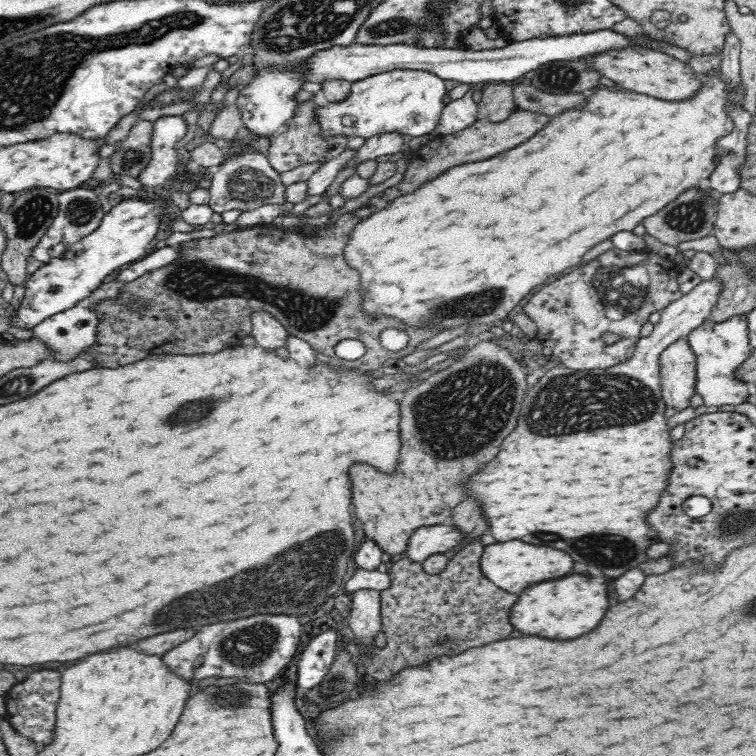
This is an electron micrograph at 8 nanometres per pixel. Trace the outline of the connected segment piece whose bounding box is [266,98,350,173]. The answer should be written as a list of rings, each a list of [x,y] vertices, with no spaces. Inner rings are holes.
[[[312,98],[299,103],[293,118],[272,138],[266,156],[274,170],[282,173],[311,162],[320,161],[324,164],[346,150],[350,136],[332,136],[332,138],[321,136],[319,124],[315,120],[315,110],[318,107]]]

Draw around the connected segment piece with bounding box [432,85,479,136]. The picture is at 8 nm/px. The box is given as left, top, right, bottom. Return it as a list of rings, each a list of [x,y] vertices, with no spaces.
[[[469,86],[469,91],[463,97],[445,103],[442,114],[440,114],[440,120],[438,120],[438,126],[432,132],[433,135],[454,134],[479,120],[477,115],[478,105],[472,99],[472,94],[478,87]]]

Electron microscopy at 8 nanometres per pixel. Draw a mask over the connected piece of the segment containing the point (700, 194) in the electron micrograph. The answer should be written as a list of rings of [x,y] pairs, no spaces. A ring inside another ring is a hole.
[[[700,185],[685,190],[672,202],[669,202],[662,210],[643,220],[647,233],[657,238],[664,244],[678,246],[680,242],[698,240],[712,234],[717,219],[717,195],[716,192],[706,193],[705,187]]]

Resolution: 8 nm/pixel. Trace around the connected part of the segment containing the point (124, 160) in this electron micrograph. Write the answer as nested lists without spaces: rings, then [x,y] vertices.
[[[138,119],[127,138],[120,142],[119,149],[111,156],[110,167],[113,172],[138,179],[152,160],[152,136],[153,122]]]

